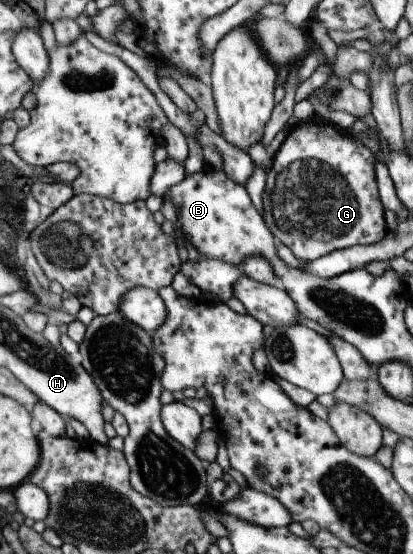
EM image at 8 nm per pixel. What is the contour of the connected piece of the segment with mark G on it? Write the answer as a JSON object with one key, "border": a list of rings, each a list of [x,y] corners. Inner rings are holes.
{"border":[[[302,121],[286,135],[267,173],[263,217],[278,242],[284,243],[298,260],[312,262],[334,250],[368,245],[384,238],[388,231],[384,209],[378,198],[374,177],[375,156],[362,142],[350,138],[332,122],[314,124]]]}

